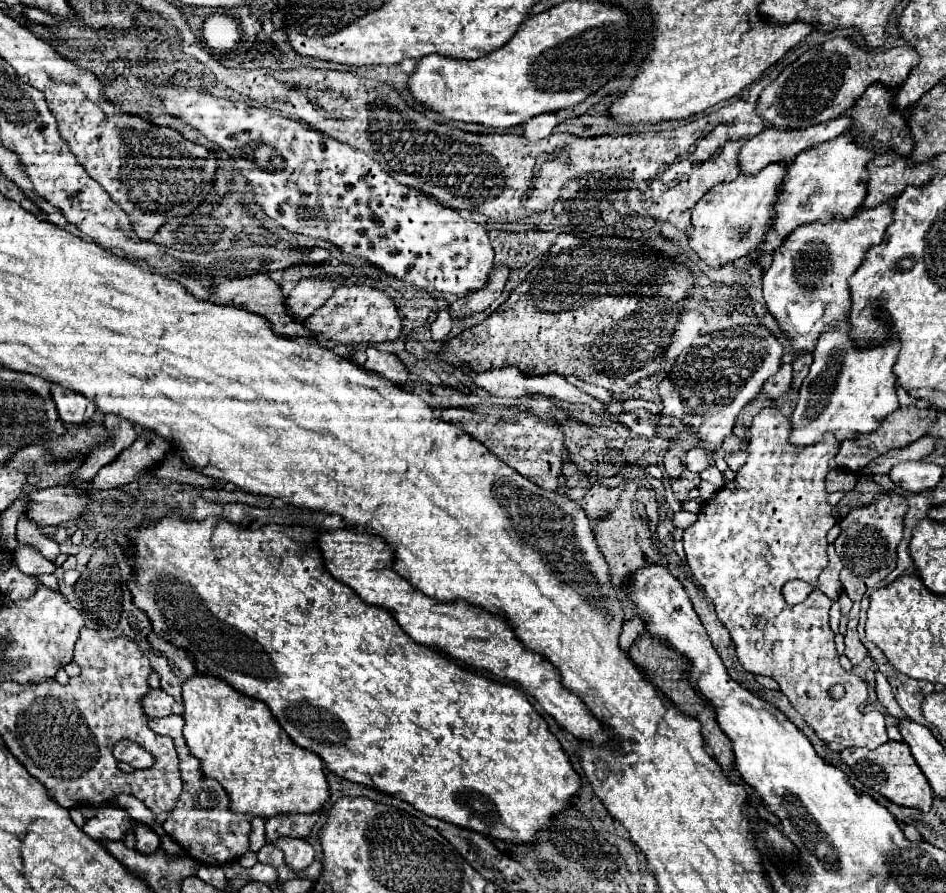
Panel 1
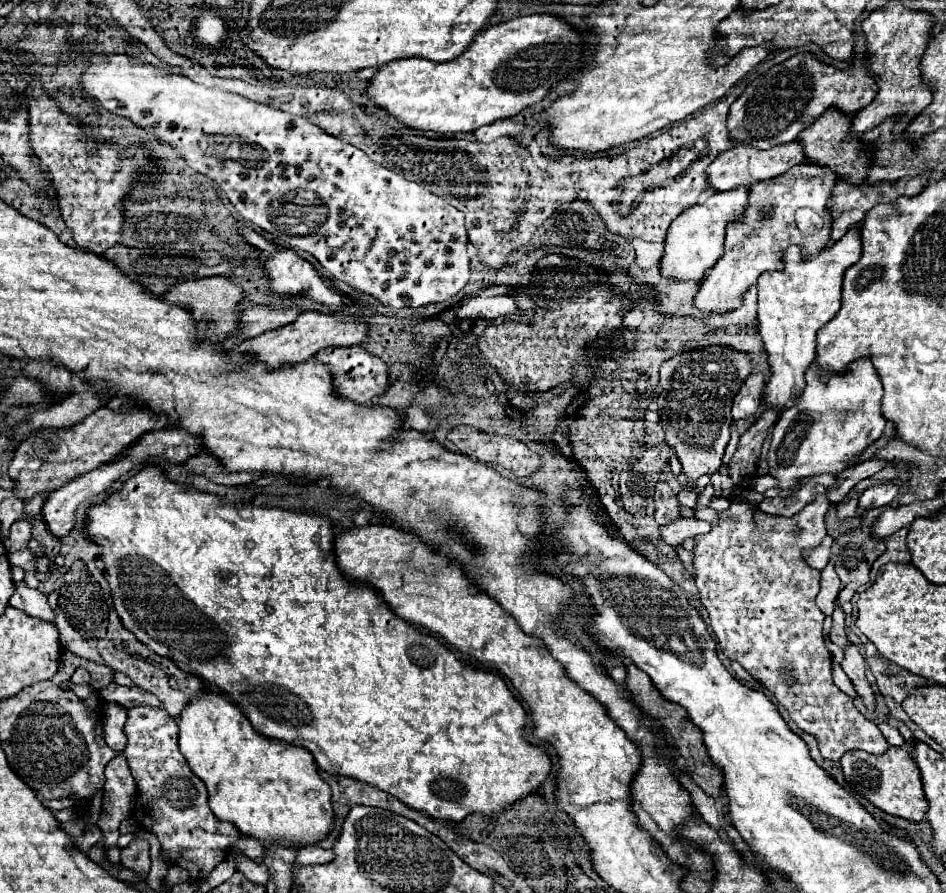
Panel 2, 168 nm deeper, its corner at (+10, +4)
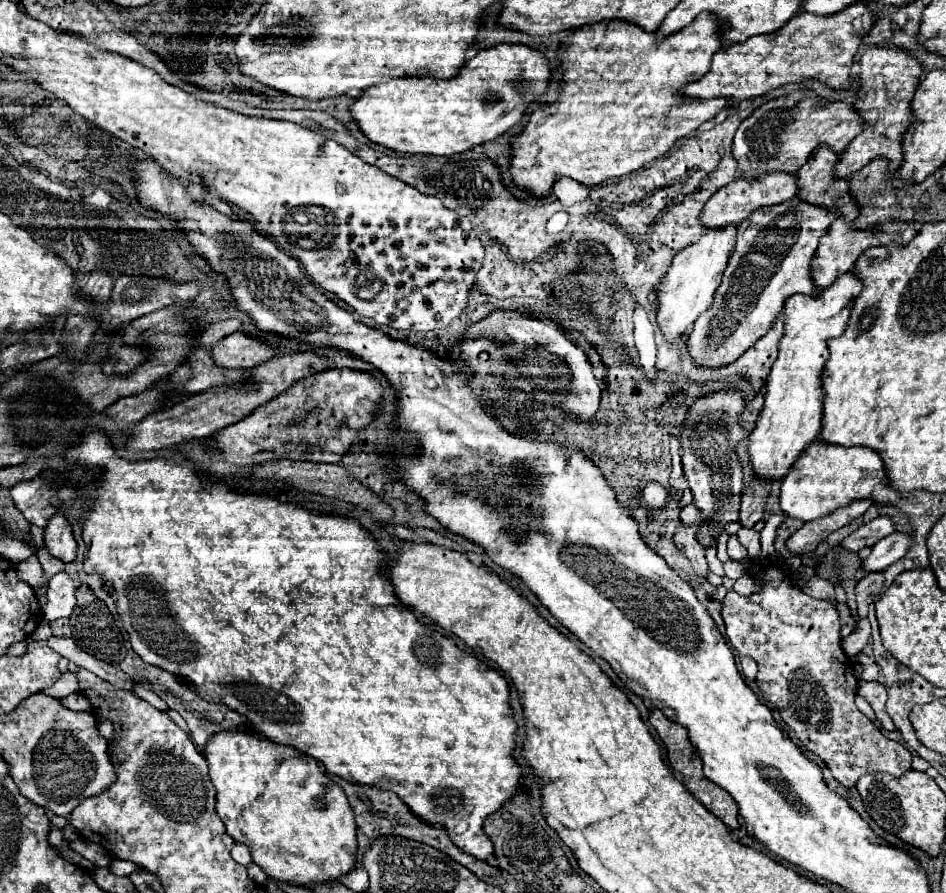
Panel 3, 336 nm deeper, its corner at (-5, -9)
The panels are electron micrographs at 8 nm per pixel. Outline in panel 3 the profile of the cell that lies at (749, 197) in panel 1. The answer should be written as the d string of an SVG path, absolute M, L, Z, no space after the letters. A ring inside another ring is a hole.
M726 226L724 230L712 230L702 234L698 244L688 246L674 256L668 272L660 280L660 286L656 288L658 296L656 320L662 330L662 336L668 342L674 342L676 338L690 332L696 318L712 306L714 292L722 282L722 272L726 270L726 262L734 250L734 244L736 244L736 226Z

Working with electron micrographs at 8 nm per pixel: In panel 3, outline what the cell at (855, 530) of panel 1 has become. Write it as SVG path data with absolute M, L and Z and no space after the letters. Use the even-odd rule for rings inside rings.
M874 572L874 574L868 574L862 580L858 580L858 584L856 584L856 604L858 604L858 616L860 618L866 618L870 604L882 594L882 586L884 586L882 572Z

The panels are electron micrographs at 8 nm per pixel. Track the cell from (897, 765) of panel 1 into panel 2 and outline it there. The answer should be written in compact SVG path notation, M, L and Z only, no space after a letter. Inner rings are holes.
M891 747L883 755L871 755L859 749L849 751L841 757L841 767L847 783L881 811L917 823L925 817L927 799L921 787L921 773L909 751L905 751L903 747Z

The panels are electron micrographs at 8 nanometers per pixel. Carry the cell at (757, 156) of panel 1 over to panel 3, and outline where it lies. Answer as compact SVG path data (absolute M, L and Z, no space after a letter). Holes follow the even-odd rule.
M766 174L766 176L762 176L762 178L754 180L754 182L738 178L738 180L730 182L728 186L720 188L704 204L704 210L700 214L700 224L706 226L708 230L718 230L718 228L724 228L724 226L730 226L730 224L740 226L744 220L748 220L748 216L754 210L782 204L782 202L794 198L796 190L798 190L798 186L796 186L796 178L792 174Z

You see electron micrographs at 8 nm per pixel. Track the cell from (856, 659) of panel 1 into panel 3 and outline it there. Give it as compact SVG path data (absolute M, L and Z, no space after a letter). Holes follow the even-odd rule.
M862 680L860 682L860 688L858 688L858 694L868 700L868 704L872 706L872 710L876 712L876 718L882 722L884 730L888 730L888 732L896 730L892 718L884 710L884 704L886 704L886 688L882 684L878 684L878 682L864 682Z

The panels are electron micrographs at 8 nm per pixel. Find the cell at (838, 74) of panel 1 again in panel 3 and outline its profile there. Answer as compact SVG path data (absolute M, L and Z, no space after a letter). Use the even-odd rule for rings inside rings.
M792 92L784 98L774 98L752 112L736 130L732 154L738 162L740 178L756 180L770 172L794 174L814 148L826 144L832 152L840 154L854 136L862 132L862 120L856 116L850 104L834 102L826 104L810 92Z

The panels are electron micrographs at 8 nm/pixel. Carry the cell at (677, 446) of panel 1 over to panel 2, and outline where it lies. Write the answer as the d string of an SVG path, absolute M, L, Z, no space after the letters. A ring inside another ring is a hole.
M657 481L655 485L655 521L665 525L679 517L679 503L667 481Z

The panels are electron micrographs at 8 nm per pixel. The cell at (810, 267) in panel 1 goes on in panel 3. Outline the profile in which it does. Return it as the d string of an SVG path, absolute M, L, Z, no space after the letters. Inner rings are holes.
M850 272L820 292L818 298L794 294L786 300L786 334L780 340L780 354L766 382L764 410L756 420L756 428L748 436L748 456L758 478L766 482L782 480L806 446L818 438L822 420L820 376L828 360L826 340L842 336L850 318L852 302L860 294L860 286L860 280Z

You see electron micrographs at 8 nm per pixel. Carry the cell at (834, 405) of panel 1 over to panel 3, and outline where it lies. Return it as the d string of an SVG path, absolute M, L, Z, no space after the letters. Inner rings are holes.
M820 440L812 442L808 450L796 460L796 466L782 480L780 508L788 518L810 522L844 508L854 500L868 500L874 486L886 480L882 458L870 448L830 446Z

